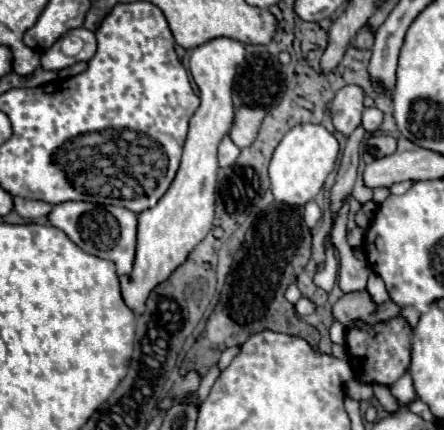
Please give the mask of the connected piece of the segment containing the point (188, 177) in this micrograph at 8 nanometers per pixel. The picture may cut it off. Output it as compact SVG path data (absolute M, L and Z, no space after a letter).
M216 37L196 49L190 55L190 73L200 89L200 107L190 119L190 131L184 143L182 163L166 195L156 207L146 209L138 215L138 247L136 261L130 275L120 277L120 289L124 303L134 315L144 313L144 301L156 285L164 283L190 255L190 251L208 235L214 219L214 187L216 187L216 149L222 137L230 131L234 121L232 107L232 81L236 67L245 59L245 46L230 39Z

